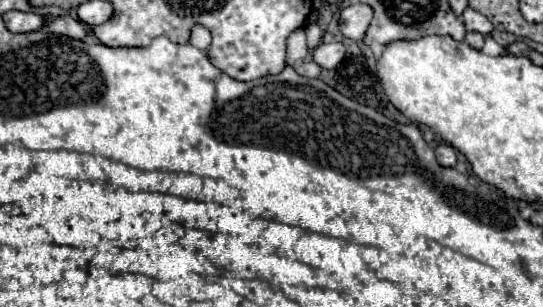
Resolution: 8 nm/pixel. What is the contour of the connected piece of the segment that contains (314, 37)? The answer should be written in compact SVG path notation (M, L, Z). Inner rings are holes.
M312 21L312 23L308 25L306 37L308 37L310 49L314 49L314 47L320 43L320 39L322 39L322 27L320 27L320 21Z

